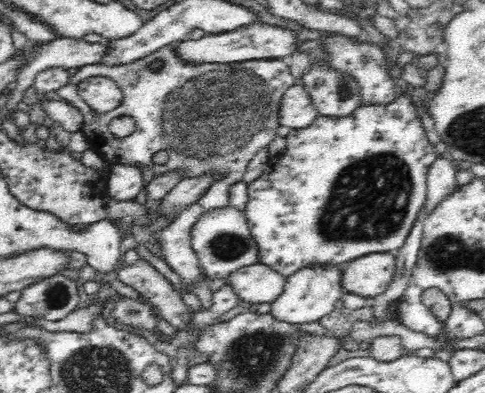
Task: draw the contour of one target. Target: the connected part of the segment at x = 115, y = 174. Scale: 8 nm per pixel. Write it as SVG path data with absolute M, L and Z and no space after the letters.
M132 163L110 164L110 191L118 199L132 198L140 194L144 186L142 169Z

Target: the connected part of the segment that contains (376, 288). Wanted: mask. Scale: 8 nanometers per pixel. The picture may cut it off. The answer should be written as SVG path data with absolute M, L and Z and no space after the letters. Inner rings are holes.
M374 253L356 258L346 264L343 288L372 301L384 295L394 279L395 258L389 253Z

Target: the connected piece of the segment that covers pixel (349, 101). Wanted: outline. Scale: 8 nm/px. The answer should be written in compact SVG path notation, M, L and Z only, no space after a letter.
M326 59L314 60L302 74L300 84L308 91L312 102L322 115L347 115L362 104L362 83L353 72L335 68Z

